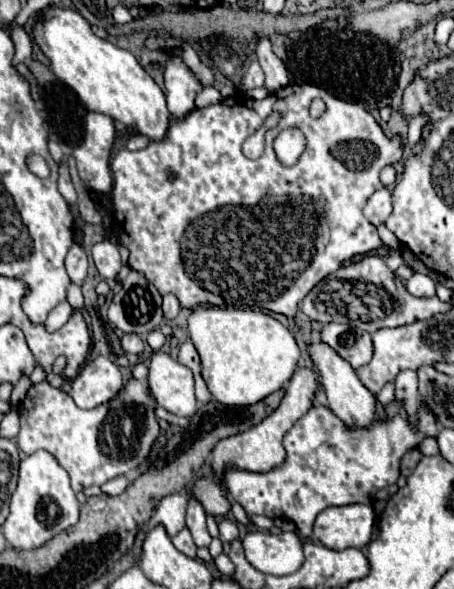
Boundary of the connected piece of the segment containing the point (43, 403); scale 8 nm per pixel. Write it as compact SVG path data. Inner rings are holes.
M134 377L124 383L112 401L88 411L80 409L68 393L52 387L48 381L34 385L20 407L18 447L26 455L38 449L50 451L70 473L76 493L84 487L102 485L118 475L134 471L150 459L160 437L160 425L156 425L154 415L156 401L148 393L148 383Z

